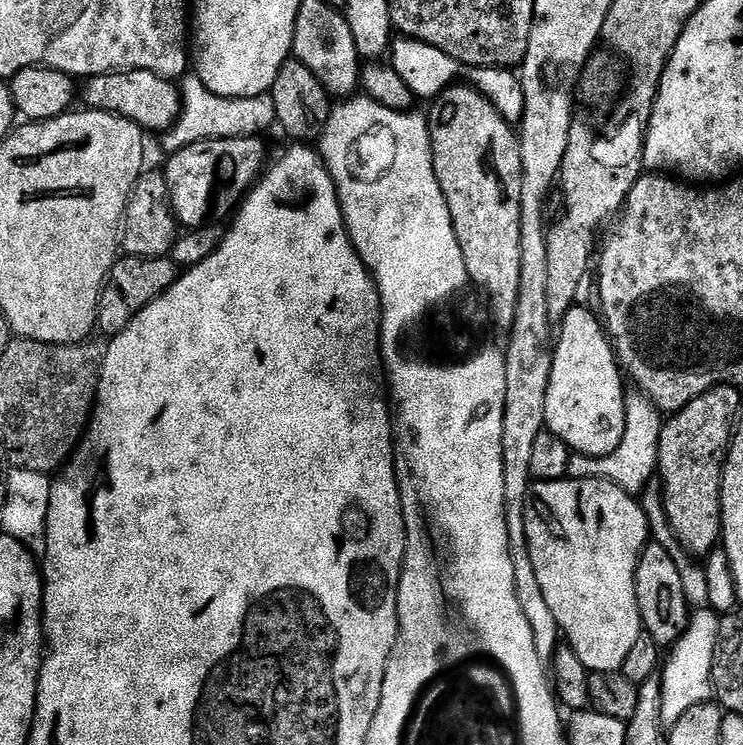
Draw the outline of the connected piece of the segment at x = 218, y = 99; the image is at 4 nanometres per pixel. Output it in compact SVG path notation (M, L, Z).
M188 74L179 81L180 117L171 128L163 133L165 153L171 154L203 140L229 140L247 136L263 137L273 127L277 127L274 98L271 94L250 98L230 98L219 96L209 90L194 74Z

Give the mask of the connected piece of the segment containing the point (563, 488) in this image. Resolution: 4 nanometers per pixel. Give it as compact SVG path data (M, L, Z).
M571 478L542 480L533 483L532 491L528 493L524 517L526 518L526 542L530 546L530 562L534 562L534 571L538 577L538 583L542 586L542 594L554 618L558 618L558 626L567 647L572 648L574 654L578 654L578 658L582 658L584 667L589 673L621 671L626 662L626 654L630 654L634 642L638 642L638 638L642 635L640 607L636 597L636 567L640 556L644 553L644 548L650 542L650 535L647 516L643 512L641 501L633 493L622 490L618 485L611 484L609 480L574 480Z

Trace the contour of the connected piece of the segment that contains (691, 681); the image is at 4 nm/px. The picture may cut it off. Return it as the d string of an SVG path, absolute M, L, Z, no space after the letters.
M710 607L695 609L688 617L688 629L671 645L662 664L662 722L671 726L690 710L690 706L709 703L713 699L712 667L716 661L716 643L720 633L721 613Z

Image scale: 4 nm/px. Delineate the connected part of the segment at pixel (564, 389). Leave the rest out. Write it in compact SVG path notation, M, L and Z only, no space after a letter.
M588 306L571 308L566 318L559 321L550 386L546 390L546 428L562 438L573 453L605 456L618 450L618 442L622 442L622 434L626 430L626 380L612 351L608 333L597 313L591 310Z

